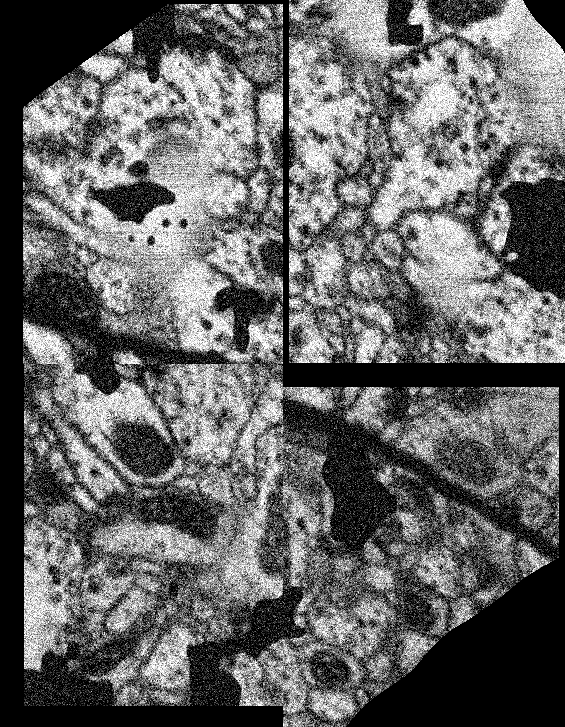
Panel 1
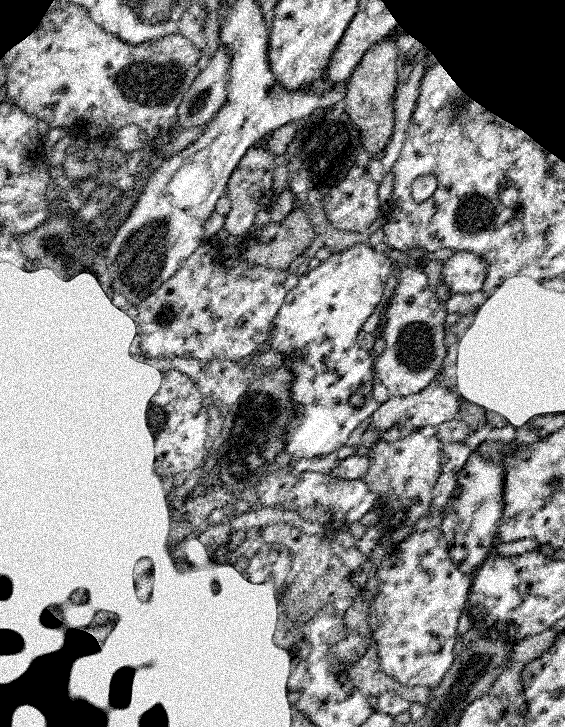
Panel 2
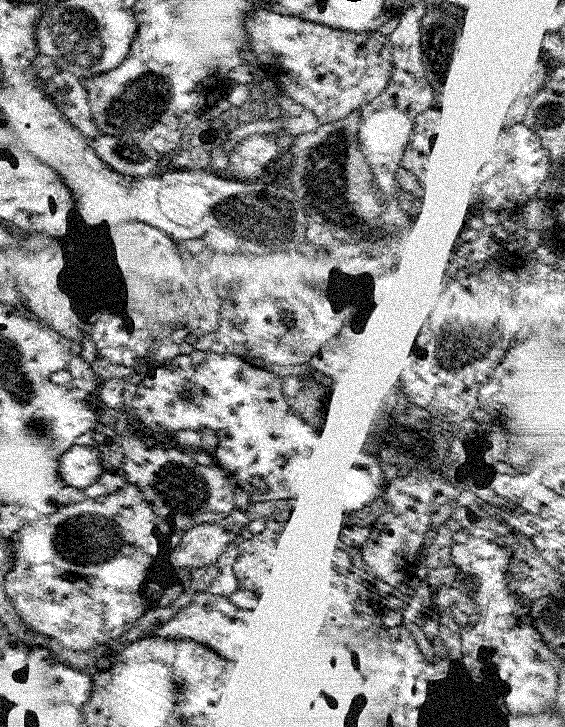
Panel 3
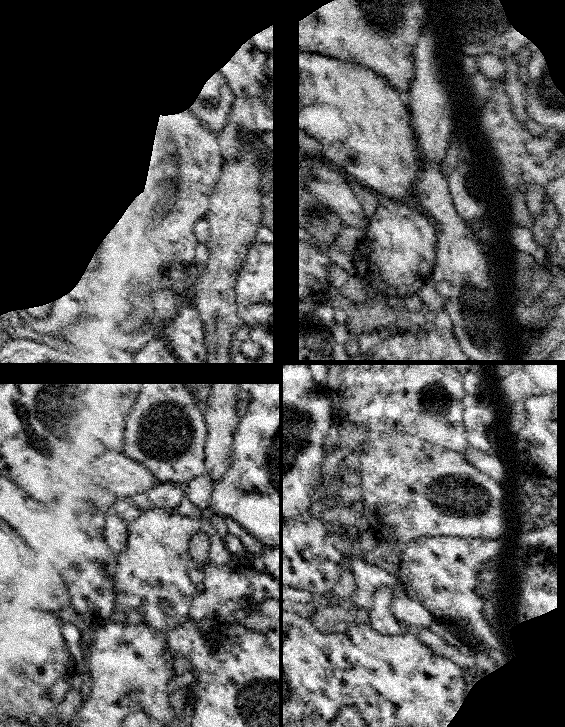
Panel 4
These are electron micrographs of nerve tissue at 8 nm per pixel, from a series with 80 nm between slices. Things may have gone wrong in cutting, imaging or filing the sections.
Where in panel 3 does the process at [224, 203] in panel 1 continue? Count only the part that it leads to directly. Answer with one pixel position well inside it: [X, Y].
[79, 467]

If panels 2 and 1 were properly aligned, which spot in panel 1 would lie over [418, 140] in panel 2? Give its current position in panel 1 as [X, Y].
[81, 204]

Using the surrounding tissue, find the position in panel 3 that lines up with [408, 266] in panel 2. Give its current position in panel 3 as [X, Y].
[125, 421]

